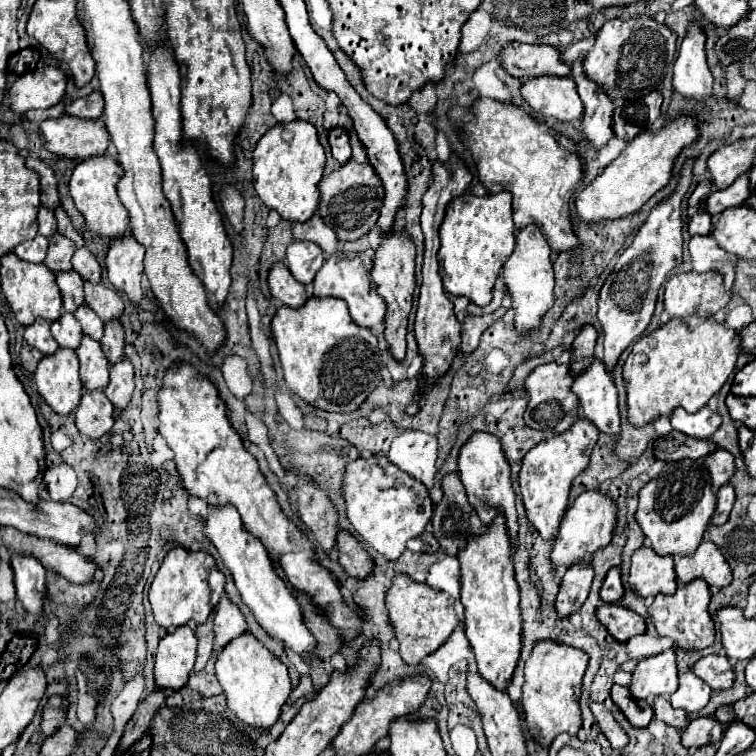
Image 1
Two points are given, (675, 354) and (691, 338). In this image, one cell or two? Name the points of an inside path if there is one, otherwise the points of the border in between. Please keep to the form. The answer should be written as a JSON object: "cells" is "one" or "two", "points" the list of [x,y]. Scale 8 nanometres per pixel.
{"cells":"one","points":[[682,343]]}

